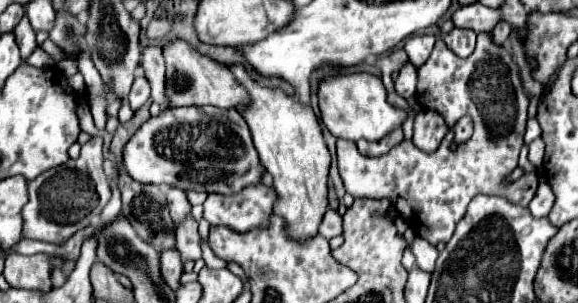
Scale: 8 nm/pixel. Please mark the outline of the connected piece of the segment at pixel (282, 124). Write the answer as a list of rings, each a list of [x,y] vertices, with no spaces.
[[[233,65],[235,79],[249,89],[249,105],[239,113],[247,121],[255,149],[259,151],[261,165],[273,175],[273,187],[277,201],[273,213],[287,221],[287,233],[295,241],[305,241],[317,233],[321,217],[327,207],[327,175],[331,155],[321,135],[319,121],[309,105],[293,99],[279,87],[265,87],[251,77],[251,71],[243,65]]]

